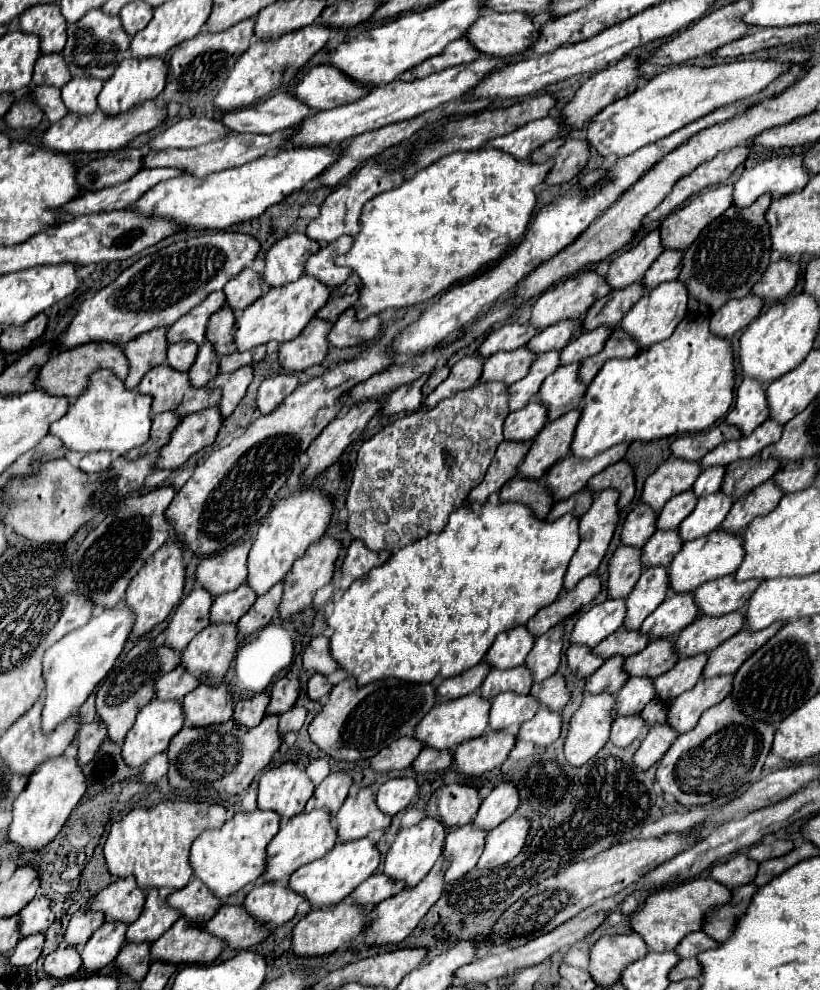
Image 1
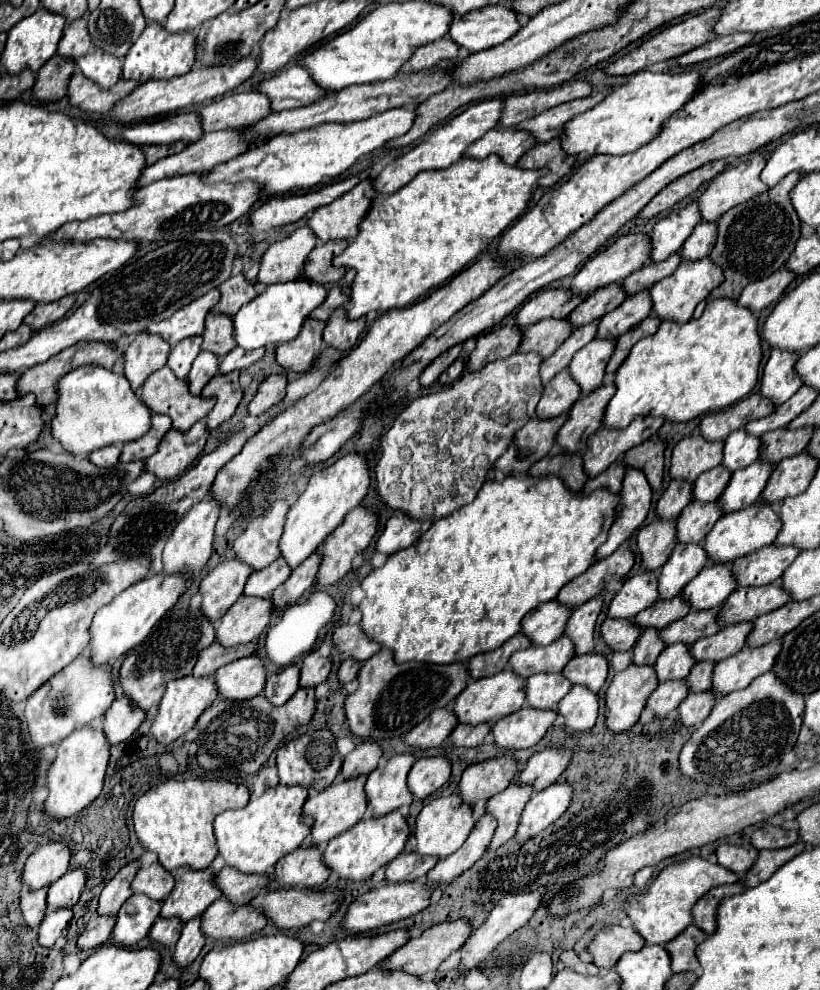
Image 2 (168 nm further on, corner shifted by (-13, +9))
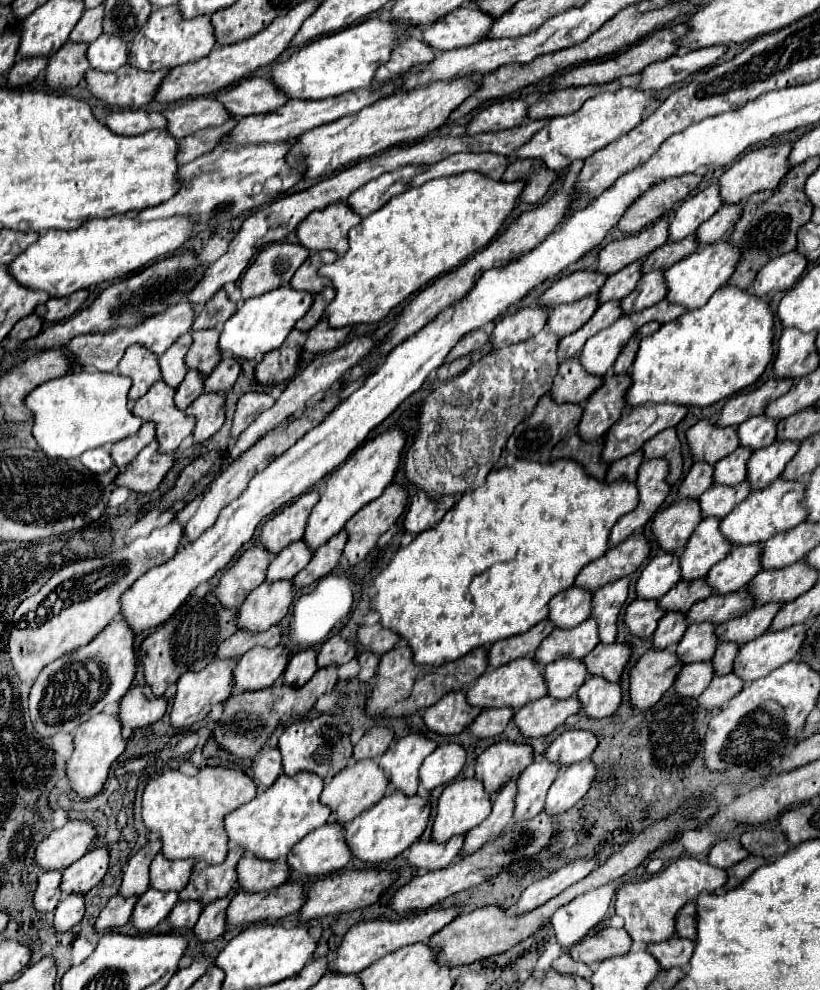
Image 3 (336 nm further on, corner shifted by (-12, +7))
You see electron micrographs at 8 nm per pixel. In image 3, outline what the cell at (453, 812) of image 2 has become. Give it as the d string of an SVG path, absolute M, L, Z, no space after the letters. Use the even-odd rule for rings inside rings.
M477 777L449 783L437 801L437 815L433 821L433 841L445 843L453 835L463 835L477 827L483 819L487 819L489 813L491 813L491 795L485 791L483 783Z

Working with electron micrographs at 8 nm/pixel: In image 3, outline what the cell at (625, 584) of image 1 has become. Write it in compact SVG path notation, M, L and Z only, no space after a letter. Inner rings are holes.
M697 499L677 501L663 509L653 519L653 535L657 537L663 551L681 553L691 537L691 531L703 521Z

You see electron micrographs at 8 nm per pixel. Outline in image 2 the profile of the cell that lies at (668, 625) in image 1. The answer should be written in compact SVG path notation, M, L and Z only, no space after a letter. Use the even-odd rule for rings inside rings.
M706 565L682 591L682 601L694 611L720 607L736 589L736 581L728 565Z

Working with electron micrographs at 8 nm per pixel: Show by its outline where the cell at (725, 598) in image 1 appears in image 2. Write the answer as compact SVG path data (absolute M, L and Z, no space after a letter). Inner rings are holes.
M762 547L750 555L738 557L730 569L738 587L762 587L782 577L784 569L798 557L796 547Z

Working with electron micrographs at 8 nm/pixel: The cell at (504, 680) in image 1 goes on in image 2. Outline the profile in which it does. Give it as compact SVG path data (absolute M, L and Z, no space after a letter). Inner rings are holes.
M558 637L546 647L530 645L510 657L510 667L520 677L530 677L536 673L560 673L562 667L572 659L574 647L568 637Z

